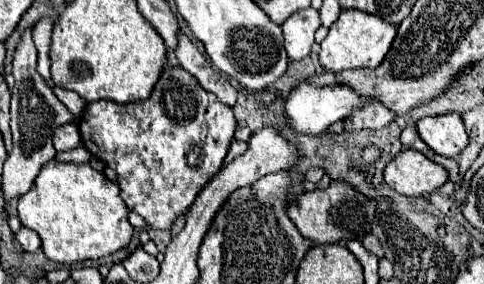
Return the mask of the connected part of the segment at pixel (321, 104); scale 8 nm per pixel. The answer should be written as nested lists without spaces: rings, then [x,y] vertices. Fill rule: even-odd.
[[[302,83],[300,87],[290,91],[290,97],[284,103],[284,117],[286,117],[288,127],[294,133],[318,135],[328,125],[332,125],[336,121],[342,121],[354,109],[358,109],[366,103],[370,103],[370,99],[362,99],[362,97],[354,95],[354,91],[350,91],[348,87],[306,87],[306,83]]]

